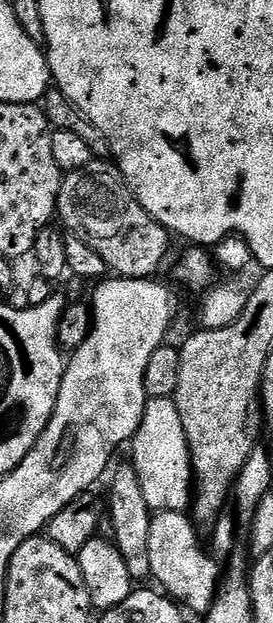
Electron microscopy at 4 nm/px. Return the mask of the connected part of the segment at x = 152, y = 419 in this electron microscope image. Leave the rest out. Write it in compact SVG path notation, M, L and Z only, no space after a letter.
M151 398L146 401L143 420L137 429L137 435L131 439L132 446L131 464L137 470L139 488L143 488L143 497L147 499L150 510L188 511L195 494L193 462L189 459L183 420L172 398Z

